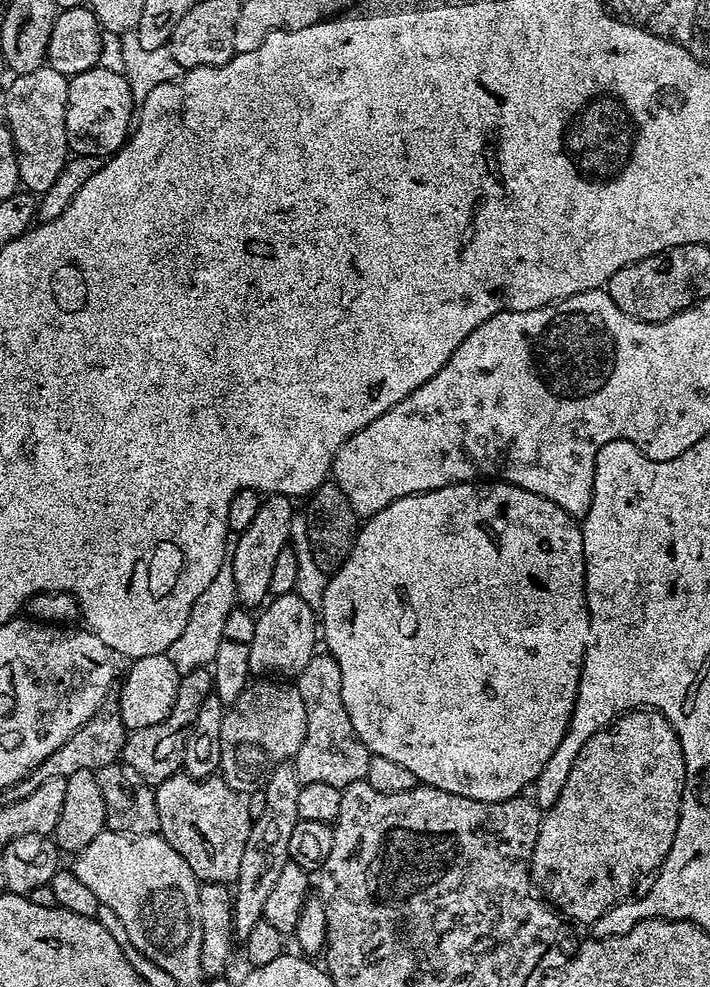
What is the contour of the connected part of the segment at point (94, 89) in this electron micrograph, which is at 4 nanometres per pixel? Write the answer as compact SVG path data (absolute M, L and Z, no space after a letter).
M97 66L68 81L66 102L66 138L77 156L114 155L124 145L134 128L134 101L123 71Z

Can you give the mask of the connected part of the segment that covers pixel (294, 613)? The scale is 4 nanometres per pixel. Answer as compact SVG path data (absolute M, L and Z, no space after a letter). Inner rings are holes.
M295 591L284 596L272 596L255 617L255 622L249 660L249 670L252 674L280 674L276 672L299 674L317 651L317 613L297 596Z

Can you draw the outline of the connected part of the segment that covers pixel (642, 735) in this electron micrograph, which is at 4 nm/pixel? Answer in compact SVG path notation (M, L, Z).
M651 710L625 712L617 715L616 719L605 728L593 732L592 737L582 746L582 750L570 770L570 775L566 778L566 786L562 786L562 790L558 794L558 802L554 802L554 806L547 808L540 817L538 838L534 842L532 851L532 882L538 889L539 895L546 898L547 903L561 917L569 916L570 919L577 920L584 926L590 926L596 920L601 920L614 906L623 904L625 900L635 900L636 897L648 893L650 886L654 886L654 882L666 862L666 854L670 854L670 846L674 846L685 778L686 762L682 754L680 736L674 730L674 726L670 726L668 719L660 712Z

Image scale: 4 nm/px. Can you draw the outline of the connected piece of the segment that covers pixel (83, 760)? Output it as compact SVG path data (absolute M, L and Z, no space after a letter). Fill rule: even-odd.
M111 706L99 708L84 725L74 730L70 738L66 738L66 742L62 742L62 746L58 746L58 750L54 750L54 754L50 754L50 758L46 758L46 762L39 764L33 772L26 774L26 778L22 778L17 784L3 789L3 799L10 801L26 798L27 795L34 794L34 790L38 790L38 786L42 786L42 782L50 778L68 778L70 774L78 774L78 770L95 772L97 768L117 763L124 751L125 735L126 729L119 711Z

